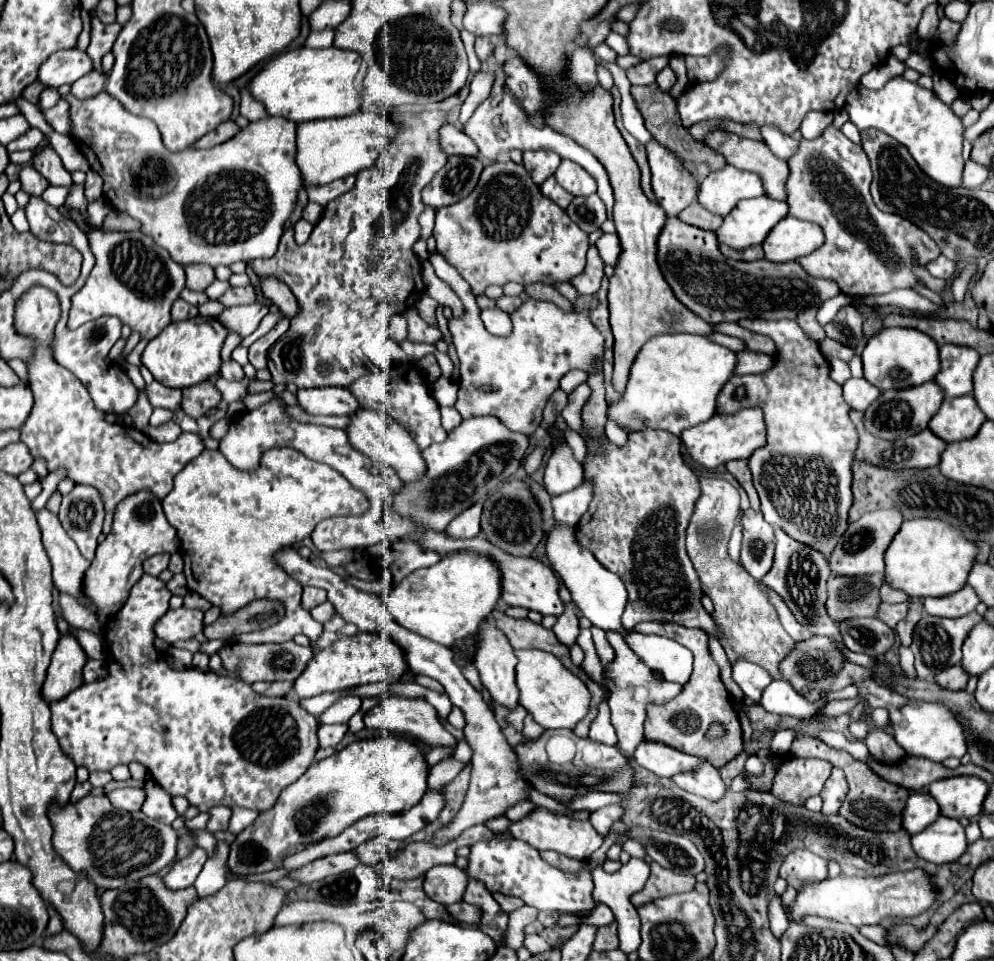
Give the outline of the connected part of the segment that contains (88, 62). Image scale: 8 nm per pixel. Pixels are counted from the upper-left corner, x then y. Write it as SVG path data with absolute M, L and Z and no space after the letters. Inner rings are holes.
M66 49L54 53L42 67L40 67L40 83L46 87L60 87L64 83L74 83L80 77L92 71L92 59L86 51L80 49Z

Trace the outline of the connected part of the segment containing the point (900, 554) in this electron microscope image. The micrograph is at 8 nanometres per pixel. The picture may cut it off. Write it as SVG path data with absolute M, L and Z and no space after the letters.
M910 519L904 521L886 553L886 583L902 589L912 599L944 597L960 591L966 585L968 573L976 563L978 547L964 537L960 529L940 519Z

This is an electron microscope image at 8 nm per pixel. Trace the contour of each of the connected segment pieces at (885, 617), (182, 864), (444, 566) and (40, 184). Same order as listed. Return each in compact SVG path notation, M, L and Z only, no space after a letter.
M911 598L904 603L895 605L891 605L890 603L882 603L882 605L880 605L878 619L882 619L886 625L894 627L898 621L902 621L902 619L904 619L904 615L906 615L906 611L908 611L910 603L912 603Z
M196 847L190 857L186 857L184 861L176 861L172 865L172 869L164 875L164 885L168 885L168 889L192 887L196 877L202 871L202 865L206 863L206 859L208 859L206 851L202 847Z
M462 549L458 553L444 555L444 559L432 567L410 573L408 577L402 579L402 583L398 587L394 587L388 595L384 595L384 601L386 601L386 607L392 613L392 617L402 627L440 643L440 645L452 647L458 639L476 635L480 623L492 615L494 607L500 601L500 591L502 591L500 579L502 579L502 573L494 559L490 559L488 555L482 555L482 553L474 553L470 549Z
M24 167L20 171L20 183L22 183L22 191L26 191L32 197L40 197L48 187L44 177L40 177L40 173L36 173L34 167Z

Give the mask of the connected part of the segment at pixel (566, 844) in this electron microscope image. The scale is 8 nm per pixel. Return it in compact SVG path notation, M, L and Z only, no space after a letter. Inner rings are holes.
M536 807L532 809L526 817L522 817L520 821L510 823L508 827L508 835L512 835L514 839L526 841L536 849L552 849L558 853L564 853L566 857L572 859L588 859L604 841L604 837L592 827L590 821L578 821L578 819L570 819L562 813L554 813L546 807Z

